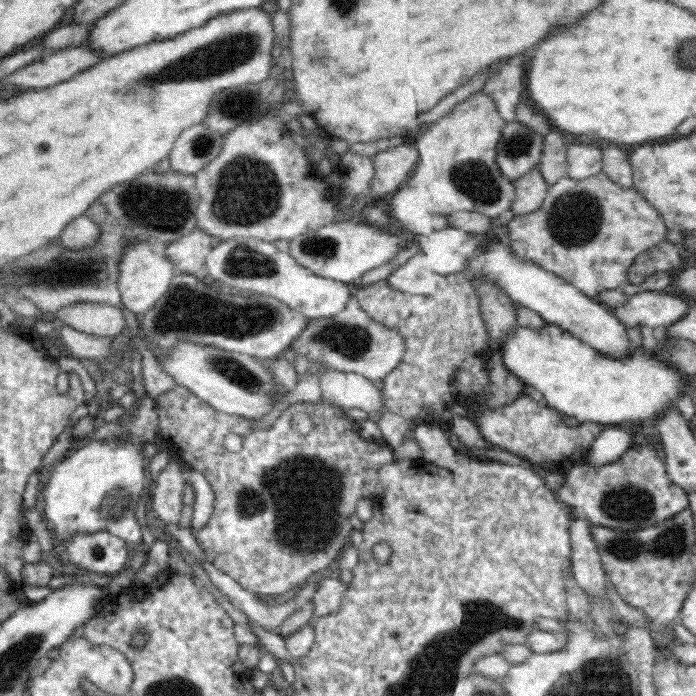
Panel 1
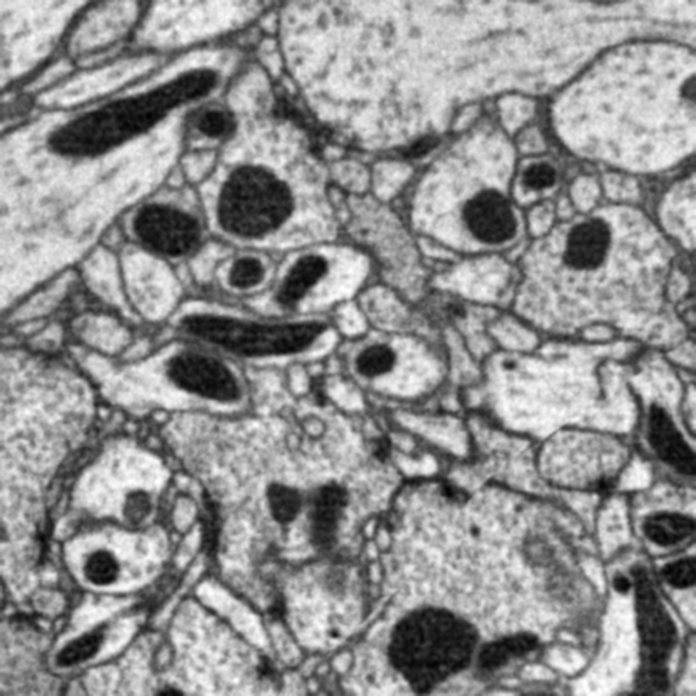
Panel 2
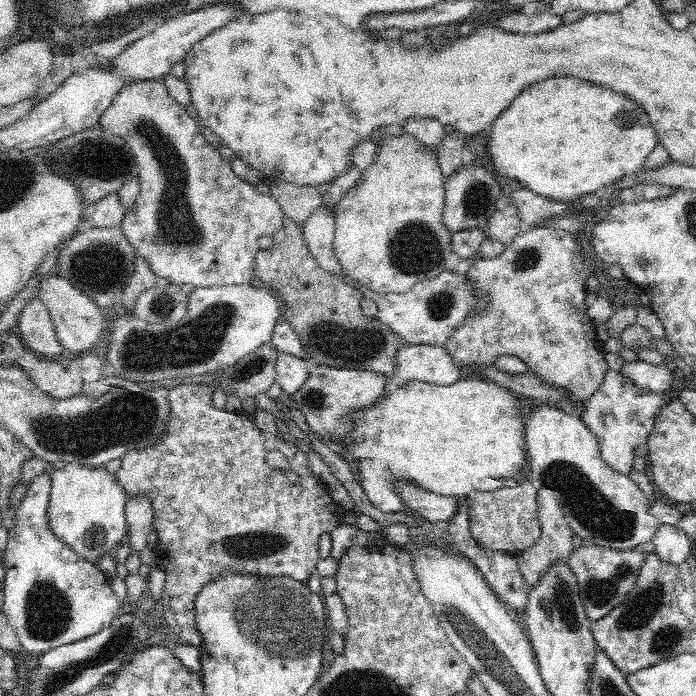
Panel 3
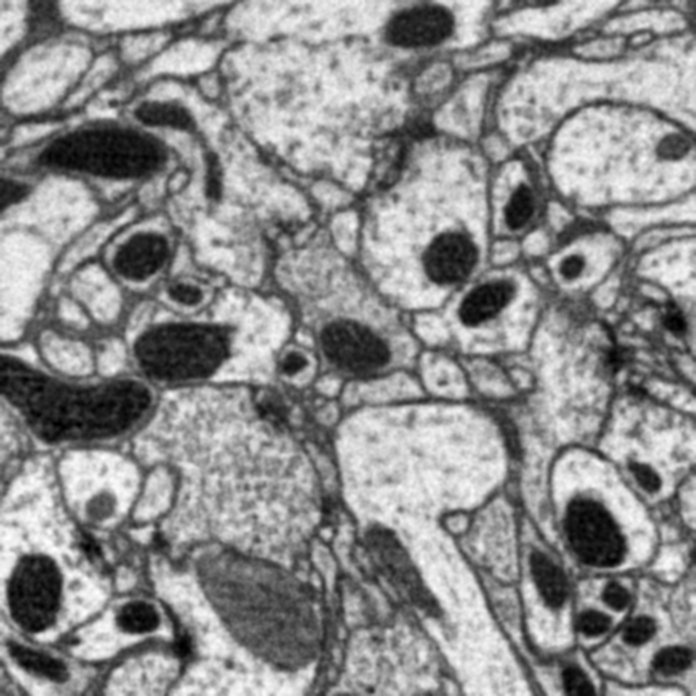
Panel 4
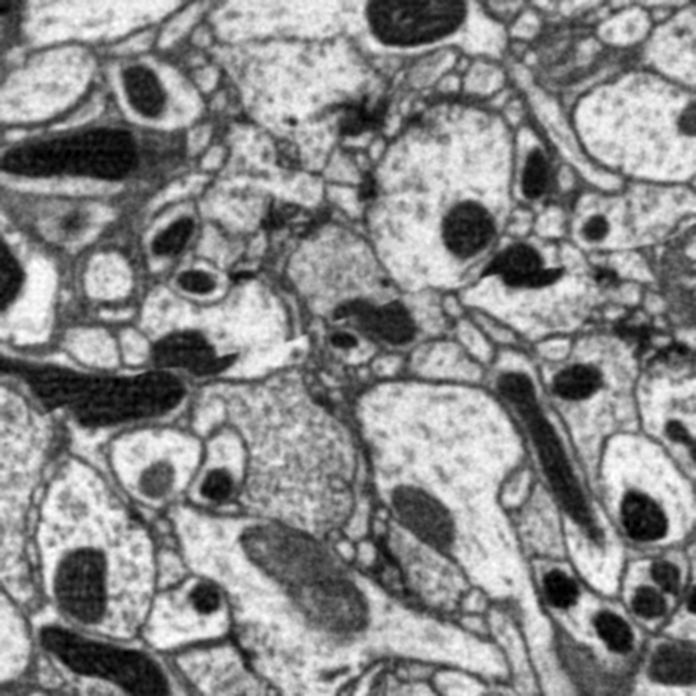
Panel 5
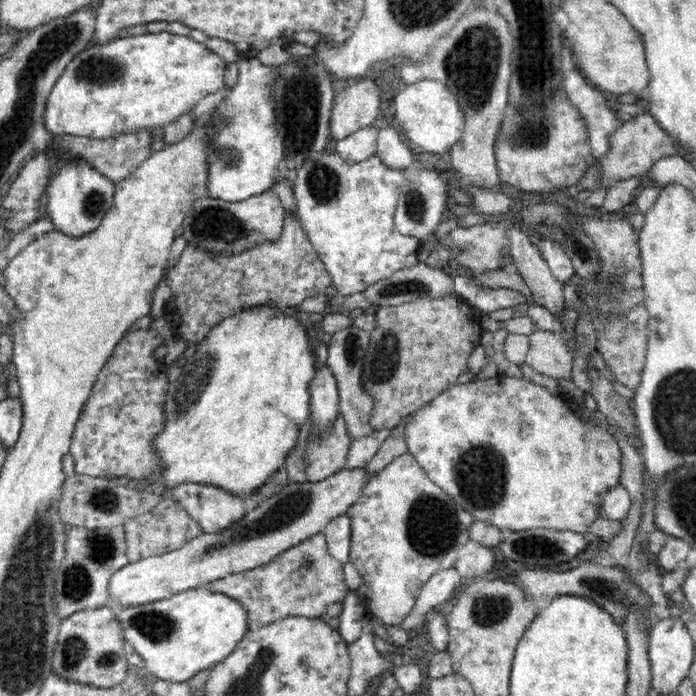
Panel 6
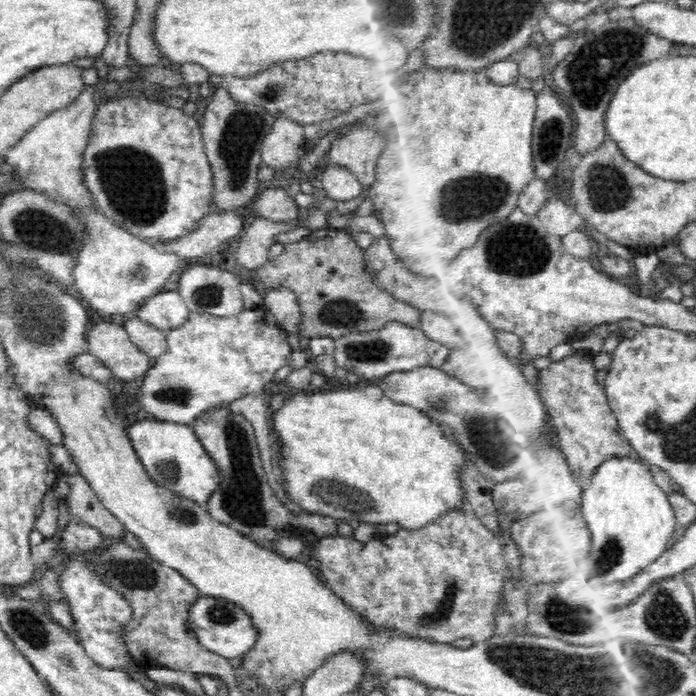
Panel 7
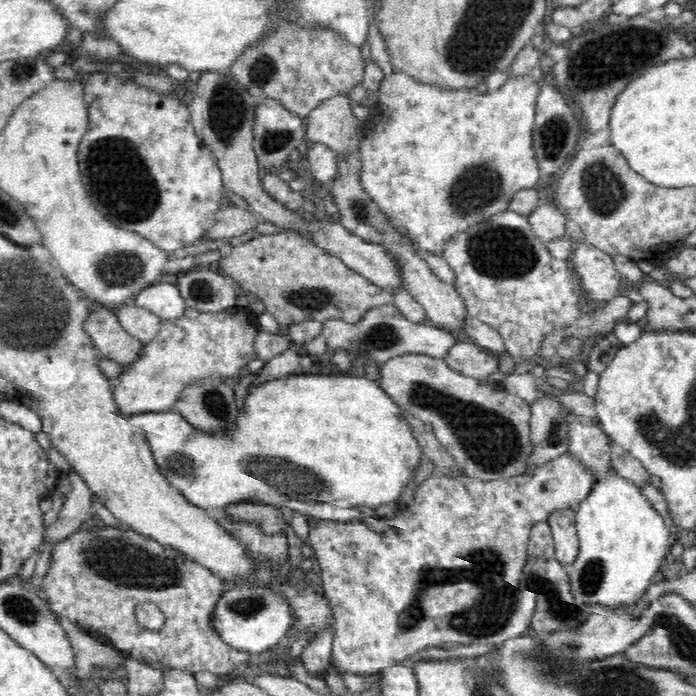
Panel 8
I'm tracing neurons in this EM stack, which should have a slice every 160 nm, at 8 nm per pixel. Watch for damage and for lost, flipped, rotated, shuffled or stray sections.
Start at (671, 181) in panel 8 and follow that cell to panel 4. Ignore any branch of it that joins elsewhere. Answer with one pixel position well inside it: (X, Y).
(604, 155)

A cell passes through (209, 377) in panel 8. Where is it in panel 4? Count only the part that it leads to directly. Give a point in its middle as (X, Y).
(238, 340)

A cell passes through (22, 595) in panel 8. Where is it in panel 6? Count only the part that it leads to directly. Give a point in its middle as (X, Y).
(7, 126)

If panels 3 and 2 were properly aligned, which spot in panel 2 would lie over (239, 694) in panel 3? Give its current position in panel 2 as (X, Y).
(287, 652)

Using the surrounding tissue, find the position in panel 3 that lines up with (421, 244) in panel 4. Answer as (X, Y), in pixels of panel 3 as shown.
(386, 234)

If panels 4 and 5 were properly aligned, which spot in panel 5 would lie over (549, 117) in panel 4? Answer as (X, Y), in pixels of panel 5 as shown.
(559, 93)

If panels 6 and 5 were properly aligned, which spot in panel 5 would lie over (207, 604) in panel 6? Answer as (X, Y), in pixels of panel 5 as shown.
(615, 485)

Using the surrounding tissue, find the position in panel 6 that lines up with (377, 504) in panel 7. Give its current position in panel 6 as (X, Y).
(201, 374)

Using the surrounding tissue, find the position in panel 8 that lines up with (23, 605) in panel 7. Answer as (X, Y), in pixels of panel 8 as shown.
(29, 599)

